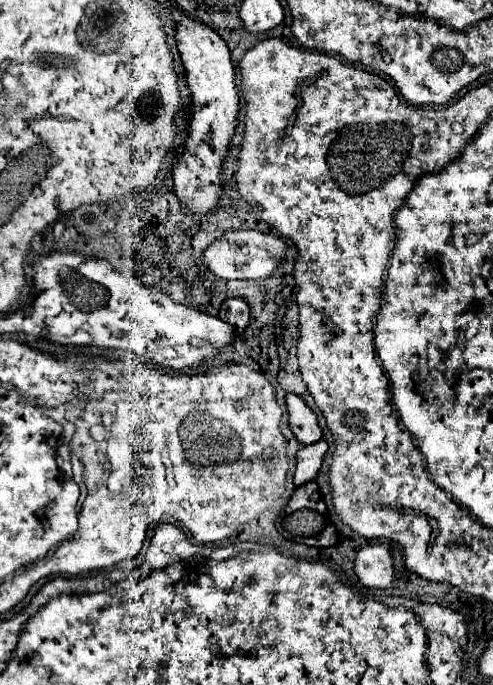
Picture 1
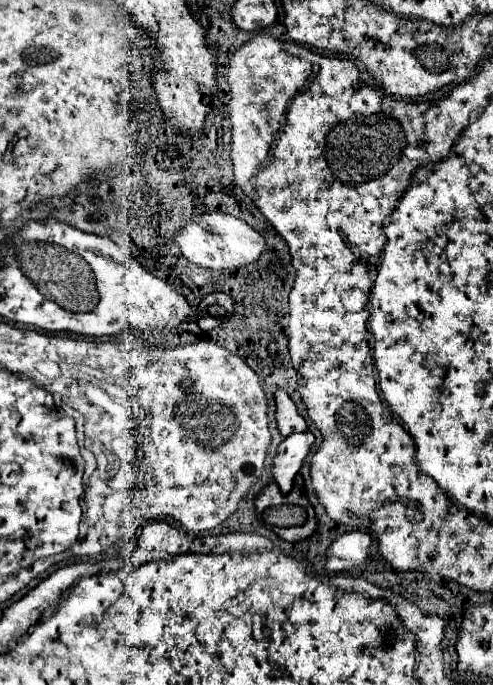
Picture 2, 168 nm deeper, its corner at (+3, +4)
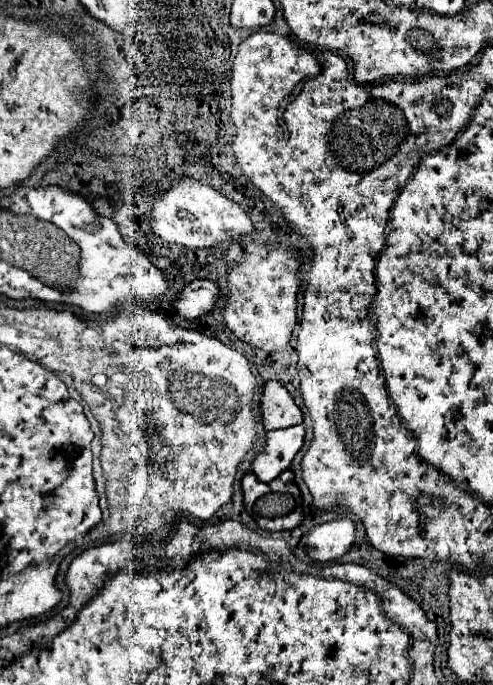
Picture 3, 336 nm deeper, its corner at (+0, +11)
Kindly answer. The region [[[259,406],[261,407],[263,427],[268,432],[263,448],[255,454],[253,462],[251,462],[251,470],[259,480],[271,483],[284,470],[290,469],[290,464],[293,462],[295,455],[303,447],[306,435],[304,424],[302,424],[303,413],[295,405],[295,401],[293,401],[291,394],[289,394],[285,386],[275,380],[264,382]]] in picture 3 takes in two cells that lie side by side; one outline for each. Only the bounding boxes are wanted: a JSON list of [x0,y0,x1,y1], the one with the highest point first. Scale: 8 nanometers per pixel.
[[259,381,303,430],[251,424,304,483]]

